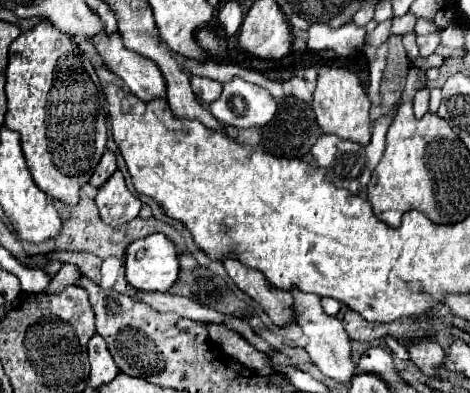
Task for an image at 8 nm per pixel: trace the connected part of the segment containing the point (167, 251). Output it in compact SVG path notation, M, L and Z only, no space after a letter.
M150 234L142 240L136 240L126 250L126 280L130 286L142 292L170 292L180 274L178 250L170 238L164 234Z

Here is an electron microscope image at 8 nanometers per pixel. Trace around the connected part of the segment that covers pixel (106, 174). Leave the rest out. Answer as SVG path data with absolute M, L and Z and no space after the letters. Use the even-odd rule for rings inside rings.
M106 150L106 152L102 154L102 160L100 160L98 168L94 170L94 174L92 174L92 178L90 178L90 184L92 184L94 188L100 188L114 172L116 172L116 156L114 156L114 152Z

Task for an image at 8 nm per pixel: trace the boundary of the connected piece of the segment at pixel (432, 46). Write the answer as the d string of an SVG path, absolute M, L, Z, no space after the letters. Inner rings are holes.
M437 34L420 35L416 37L416 42L419 48L419 55L428 57L433 54L440 44L440 38Z

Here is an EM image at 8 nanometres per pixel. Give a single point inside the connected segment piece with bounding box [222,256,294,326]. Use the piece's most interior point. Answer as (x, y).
(276, 303)

